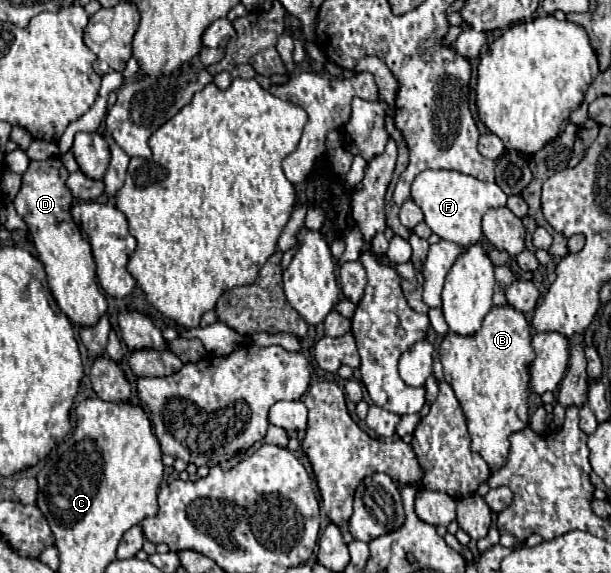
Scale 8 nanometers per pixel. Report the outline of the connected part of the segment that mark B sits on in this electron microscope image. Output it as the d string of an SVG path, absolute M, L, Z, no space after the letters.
M511 305L493 307L483 319L483 327L477 335L461 337L449 333L441 341L439 359L443 363L445 381L453 387L455 397L459 399L465 413L467 429L471 435L471 449L485 459L491 473L501 469L509 453L509 435L529 425L529 363L533 363L533 347L525 315Z

